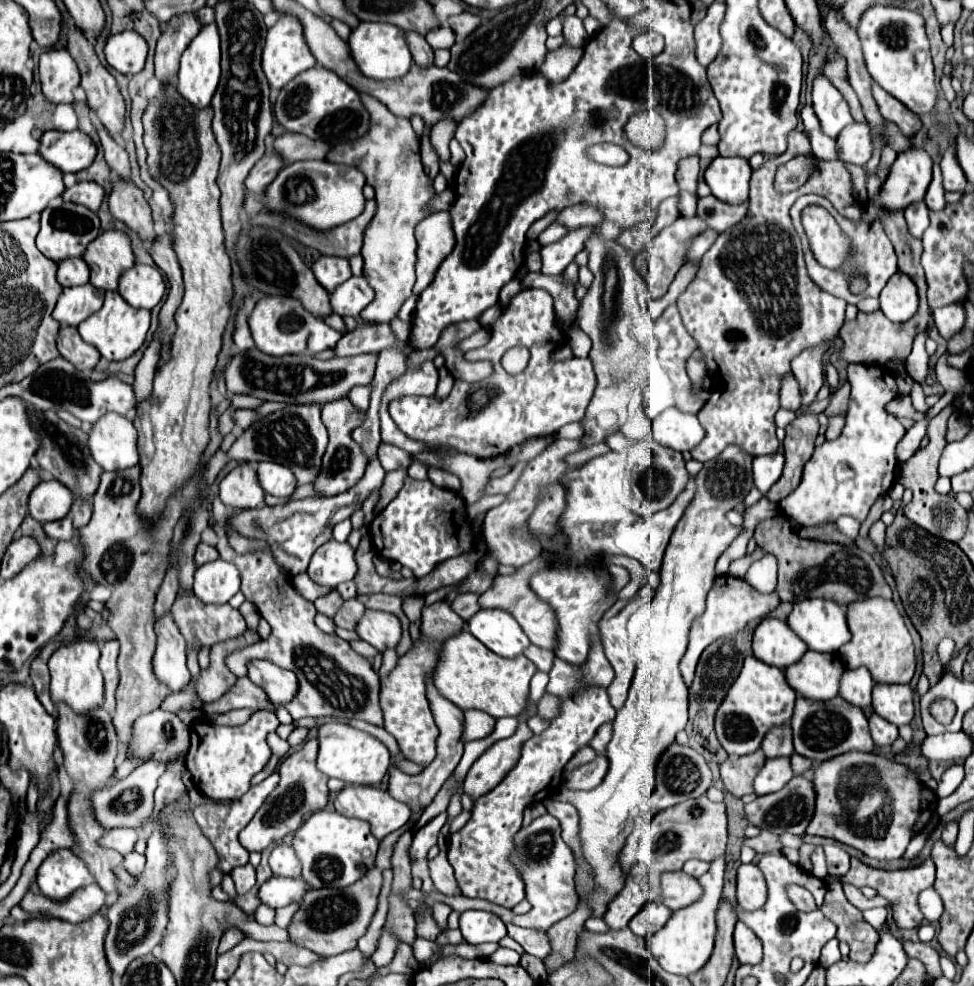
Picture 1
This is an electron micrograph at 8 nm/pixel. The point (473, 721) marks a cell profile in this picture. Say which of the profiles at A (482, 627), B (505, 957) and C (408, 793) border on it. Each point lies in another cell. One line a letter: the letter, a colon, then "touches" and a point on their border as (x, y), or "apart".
A: apart
B: apart
C: touches (463, 728)

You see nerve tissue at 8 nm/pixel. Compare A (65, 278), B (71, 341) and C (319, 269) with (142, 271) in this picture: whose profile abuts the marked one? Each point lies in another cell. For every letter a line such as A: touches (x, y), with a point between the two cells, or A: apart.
A: apart
B: apart
C: apart

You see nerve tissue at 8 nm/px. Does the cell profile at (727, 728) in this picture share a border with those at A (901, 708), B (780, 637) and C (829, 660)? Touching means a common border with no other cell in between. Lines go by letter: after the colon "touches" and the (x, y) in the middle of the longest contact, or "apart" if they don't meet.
A: apart
B: touches (766, 662)
C: touches (789, 684)

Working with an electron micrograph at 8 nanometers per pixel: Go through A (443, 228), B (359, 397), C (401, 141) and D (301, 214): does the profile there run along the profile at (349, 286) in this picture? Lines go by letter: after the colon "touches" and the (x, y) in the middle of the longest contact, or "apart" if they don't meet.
A: apart
B: apart
C: touches (372, 299)
D: apart

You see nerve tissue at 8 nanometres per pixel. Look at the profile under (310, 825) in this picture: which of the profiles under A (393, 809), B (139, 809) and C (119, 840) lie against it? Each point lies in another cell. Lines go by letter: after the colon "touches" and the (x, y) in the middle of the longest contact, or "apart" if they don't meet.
A: touches (357, 818)
B: apart
C: apart

